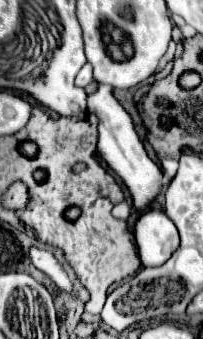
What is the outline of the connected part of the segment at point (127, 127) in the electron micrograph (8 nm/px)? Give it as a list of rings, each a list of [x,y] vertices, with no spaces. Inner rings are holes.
[[[98,84],[96,92],[88,94],[88,112],[98,116],[98,146],[96,152],[100,158],[108,164],[108,168],[124,182],[132,196],[132,204],[138,212],[144,212],[156,202],[156,198],[162,192],[162,170],[156,162],[150,160],[150,156],[144,150],[144,144],[134,128],[134,122],[130,114],[124,110],[124,106],[116,100],[112,86]]]

